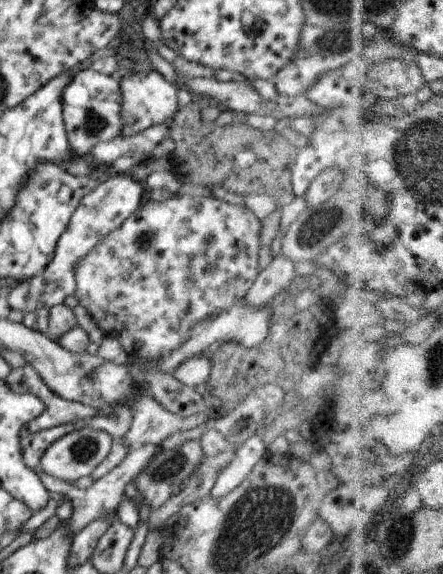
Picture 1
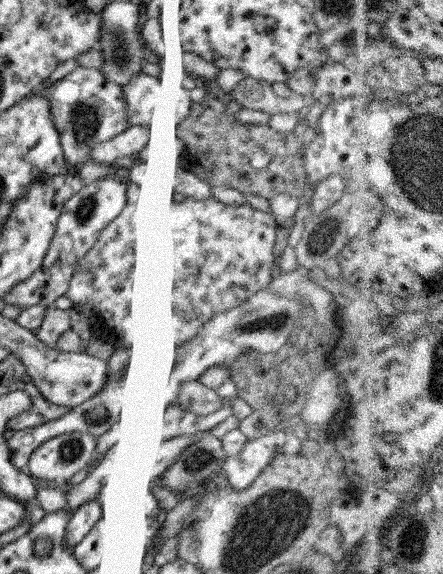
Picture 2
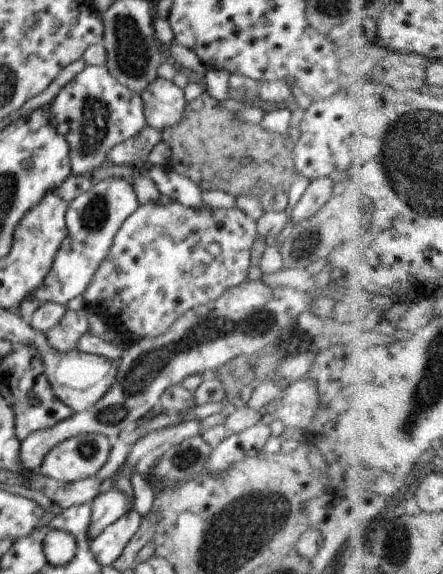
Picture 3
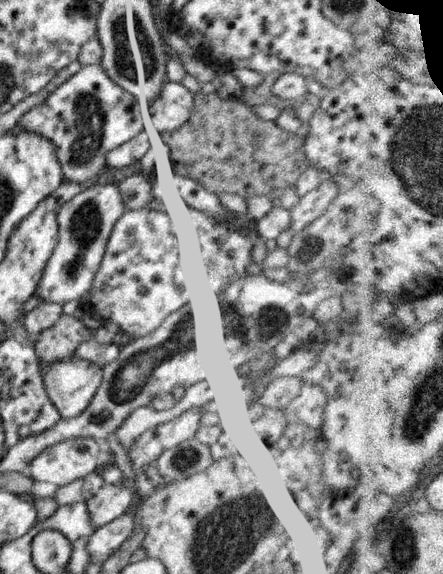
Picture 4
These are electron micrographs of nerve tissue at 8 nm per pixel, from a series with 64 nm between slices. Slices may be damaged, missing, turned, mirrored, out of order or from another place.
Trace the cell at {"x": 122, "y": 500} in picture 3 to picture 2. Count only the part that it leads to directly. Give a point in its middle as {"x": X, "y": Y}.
{"x": 81, "y": 524}

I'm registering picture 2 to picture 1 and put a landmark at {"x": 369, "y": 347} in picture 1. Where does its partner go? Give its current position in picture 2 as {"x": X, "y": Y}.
{"x": 379, "y": 347}

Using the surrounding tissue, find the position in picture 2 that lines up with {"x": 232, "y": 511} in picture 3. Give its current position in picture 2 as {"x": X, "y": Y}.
{"x": 251, "y": 511}

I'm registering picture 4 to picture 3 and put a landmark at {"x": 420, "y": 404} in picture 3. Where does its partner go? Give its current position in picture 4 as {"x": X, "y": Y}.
{"x": 428, "y": 401}

